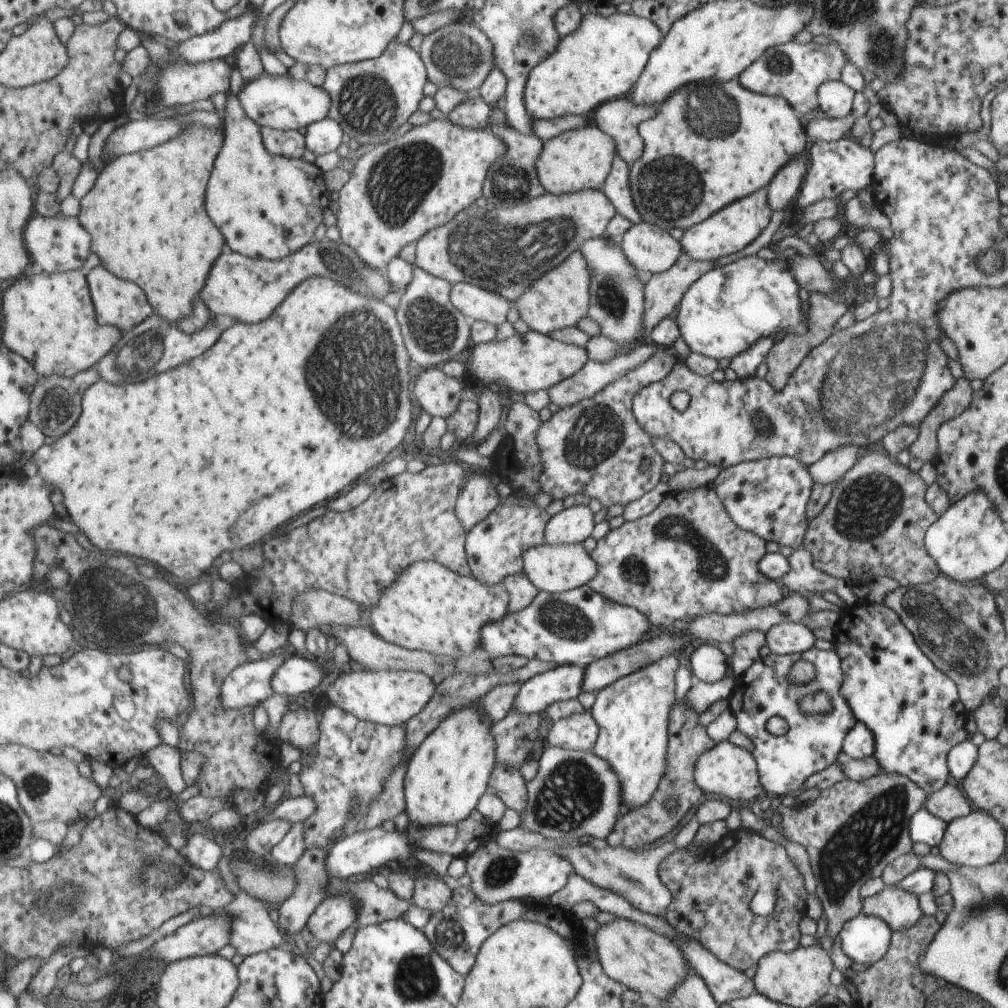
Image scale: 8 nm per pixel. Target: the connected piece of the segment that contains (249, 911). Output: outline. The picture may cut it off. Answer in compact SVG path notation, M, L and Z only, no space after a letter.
M243 891L242 898L238 896L232 906L214 912L228 912L232 916L232 945L245 957L283 947L286 934L272 920L263 900Z

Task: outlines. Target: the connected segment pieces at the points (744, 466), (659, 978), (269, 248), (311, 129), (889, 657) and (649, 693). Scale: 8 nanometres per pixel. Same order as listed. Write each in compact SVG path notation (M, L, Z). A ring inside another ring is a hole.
M788 455L742 461L739 465L720 469L713 481L719 498L726 504L731 518L744 530L760 534L779 546L799 549L803 546L809 528L807 506L815 486L810 466Z
M616 916L610 923L602 924L595 933L596 950L604 970L610 978L628 989L640 994L652 994L665 1002L676 986L690 976L689 962L677 943L650 927Z
M227 94L226 127L227 140L216 161L215 173L208 188L208 212L216 218L220 230L227 236L229 250L252 258L282 260L306 248L315 240L318 228L326 220L326 208L330 206L332 192L328 188L322 168L306 159L288 158L272 154L264 142L263 127L252 120L242 106L239 94Z
M326 117L324 120L315 122L307 128L308 148L314 154L328 154L342 146L344 142L345 128L336 118Z
M860 599L852 610L843 612L842 619L833 628L834 649L838 654L844 654L844 674L848 674L848 678L844 678L844 694L848 694L852 710L856 710L855 717L875 734L873 756L878 760L882 773L904 774L927 794L938 792L950 776L946 768L948 752L966 740L969 712L960 700L955 681L934 666L896 611L884 603Z
M670 655L623 676L599 690L591 713L599 723L599 738L594 754L615 768L623 784L623 808L632 812L652 798L664 772L669 746L668 708L674 704L674 674L678 668L676 656Z

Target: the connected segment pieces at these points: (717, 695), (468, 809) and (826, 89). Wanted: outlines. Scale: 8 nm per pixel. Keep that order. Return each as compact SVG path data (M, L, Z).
M727 675L722 680L713 683L694 679L685 695L686 706L695 710L699 715L706 712L714 702L729 698L735 679Z
M476 700L464 710L450 714L424 738L408 761L404 777L405 812L411 824L420 828L458 824L475 812L496 766L497 747L492 726L494 723L488 720L480 700Z
M839 80L823 82L819 86L819 107L830 118L844 118L852 113L854 89Z

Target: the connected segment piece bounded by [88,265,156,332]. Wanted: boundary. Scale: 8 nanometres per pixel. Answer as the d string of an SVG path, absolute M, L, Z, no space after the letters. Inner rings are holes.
M100 265L88 274L100 323L118 326L124 332L132 332L132 330L139 327L144 321L147 321L148 318L156 313L156 308L148 302L146 292L138 284L128 282L128 280L122 280L120 276L112 274L112 272L114 271L108 270L108 267Z

